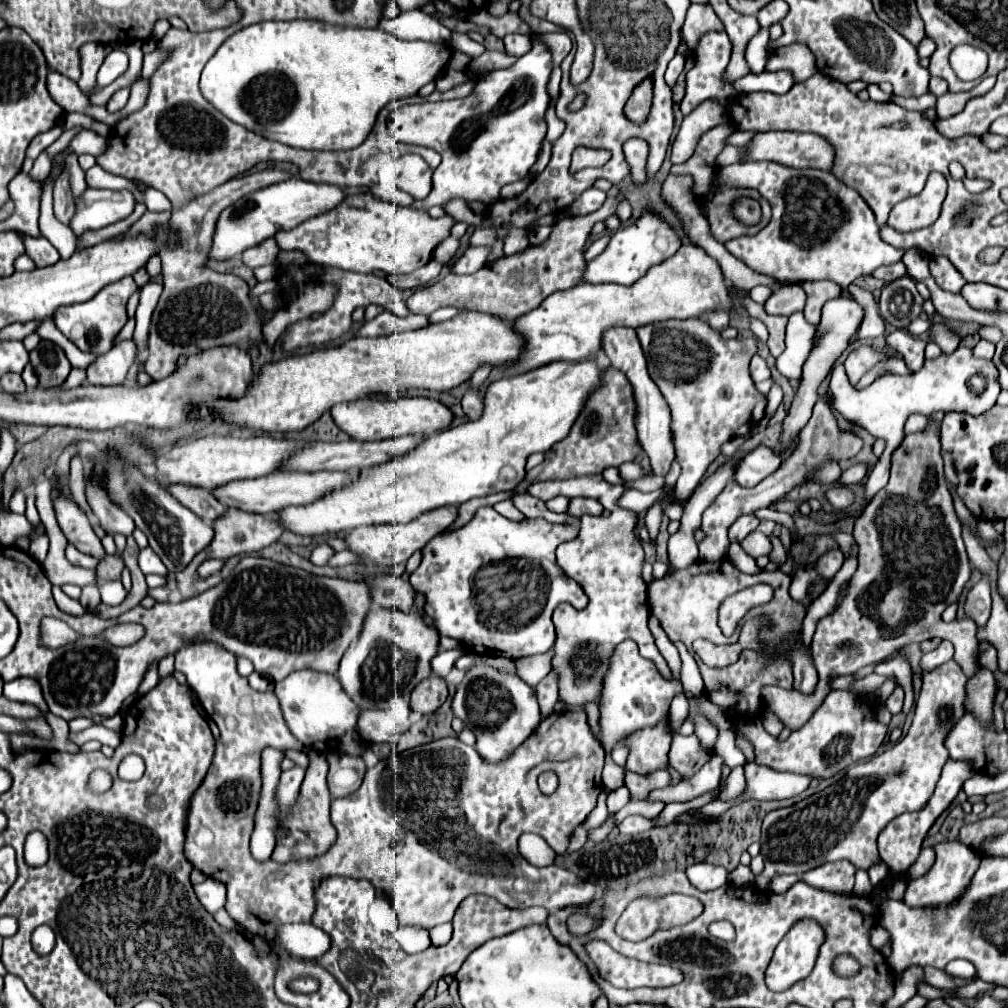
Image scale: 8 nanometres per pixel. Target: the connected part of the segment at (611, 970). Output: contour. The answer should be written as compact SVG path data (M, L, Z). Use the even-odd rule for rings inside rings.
M599 938L589 940L585 944L585 950L597 966L599 976L615 988L665 988L683 982L683 974L673 966L625 958L623 954L615 952L605 940Z

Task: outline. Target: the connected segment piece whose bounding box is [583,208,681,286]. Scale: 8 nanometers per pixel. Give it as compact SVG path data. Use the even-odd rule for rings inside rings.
M647 208L641 218L629 226L619 228L609 246L601 256L587 262L587 270L583 274L583 282L599 284L599 282L615 282L615 284L633 284L637 282L651 266L671 258L681 246L681 236L675 232L671 224L667 224L653 208Z

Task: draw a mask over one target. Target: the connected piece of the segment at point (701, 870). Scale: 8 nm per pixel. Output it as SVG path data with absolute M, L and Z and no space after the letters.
M693 864L687 868L687 878L697 890L715 890L727 884L727 870L717 864Z

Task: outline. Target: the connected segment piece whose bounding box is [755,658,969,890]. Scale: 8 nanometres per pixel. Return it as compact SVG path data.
M953 658L933 670L923 670L923 690L917 698L913 724L903 740L883 754L851 766L837 784L791 808L769 812L761 832L765 870L755 878L755 886L765 890L775 874L803 876L811 868L841 858L863 870L875 864L879 860L877 836L883 826L903 812L921 810L931 798L943 764L949 760L945 748L947 732L951 732L955 720L961 720L965 714L967 682L969 678Z

